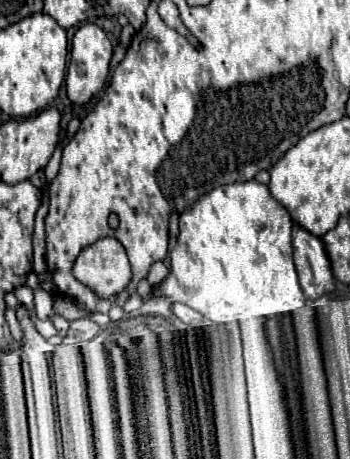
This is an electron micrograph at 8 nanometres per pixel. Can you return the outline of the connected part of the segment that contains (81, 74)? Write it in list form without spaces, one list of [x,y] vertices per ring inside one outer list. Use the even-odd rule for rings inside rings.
[[[82,24],[74,38],[70,50],[70,64],[66,72],[66,94],[74,104],[88,104],[100,90],[104,90],[108,74],[110,74],[110,58],[112,58],[112,42],[106,32],[96,24]]]

